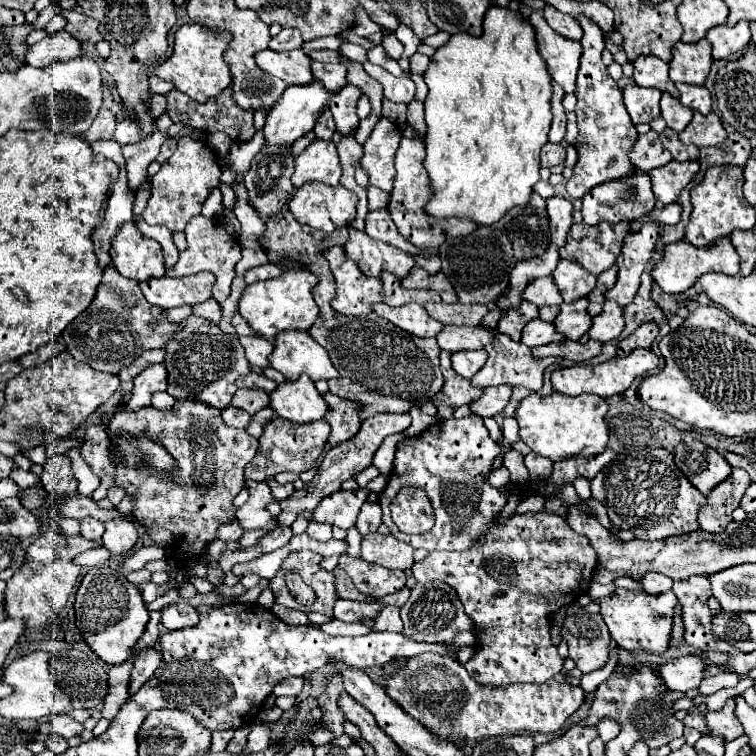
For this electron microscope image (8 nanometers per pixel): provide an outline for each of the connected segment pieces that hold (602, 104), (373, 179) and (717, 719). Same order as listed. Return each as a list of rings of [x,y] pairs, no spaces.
[[[578,15],[576,19],[584,29],[584,37],[580,41],[584,53],[580,59],[578,81],[576,81],[576,99],[578,99],[576,115],[578,115],[580,135],[574,143],[574,147],[578,149],[578,163],[574,165],[574,175],[566,183],[566,191],[572,199],[582,199],[594,185],[624,177],[634,169],[628,159],[628,151],[634,145],[638,133],[634,129],[632,119],[628,117],[622,89],[608,75],[608,69],[600,59],[606,47],[604,31],[586,15]]]
[[[380,119],[364,143],[364,155],[360,159],[362,169],[366,171],[370,185],[380,187],[382,191],[392,191],[394,181],[394,155],[400,145],[400,129],[388,119]]]
[[[730,697],[720,711],[706,713],[708,735],[712,735],[712,737],[722,735],[724,743],[734,741],[736,737],[742,735],[742,725],[740,725],[740,721],[738,721],[738,717],[734,713],[734,707],[736,707],[736,699]]]

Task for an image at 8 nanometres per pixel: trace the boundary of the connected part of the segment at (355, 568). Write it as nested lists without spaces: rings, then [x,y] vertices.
[[[342,555],[338,559],[338,567],[344,569],[352,577],[356,589],[362,595],[370,595],[370,597],[384,597],[384,595],[396,593],[406,583],[406,577],[402,571],[366,563],[366,561],[354,559],[350,555]]]

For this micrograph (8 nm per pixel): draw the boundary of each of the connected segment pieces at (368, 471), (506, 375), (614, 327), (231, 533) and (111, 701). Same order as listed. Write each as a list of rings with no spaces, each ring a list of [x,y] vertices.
[[[370,465],[370,467],[366,467],[362,473],[358,473],[356,475],[356,483],[360,485],[360,487],[366,487],[374,477],[378,477],[380,473],[378,473],[378,469],[374,467],[374,465]]]
[[[484,327],[488,331],[494,333],[494,341],[492,345],[486,345],[484,349],[488,351],[488,361],[486,365],[470,379],[472,385],[476,387],[490,387],[490,385],[522,385],[530,391],[540,391],[542,387],[542,373],[548,365],[552,365],[556,359],[554,357],[548,357],[548,359],[534,359],[532,353],[530,353],[530,347],[526,347],[524,343],[516,343],[512,341],[510,337],[504,337],[502,333],[498,333],[498,329],[494,327]]]
[[[606,301],[602,313],[594,317],[590,331],[584,337],[580,337],[580,341],[596,339],[600,343],[608,343],[608,341],[614,341],[622,333],[622,329],[624,329],[622,307],[612,303],[612,301]]]
[[[234,519],[234,521],[230,521],[230,523],[224,523],[224,525],[218,529],[216,539],[220,539],[220,541],[238,541],[242,533],[244,533],[244,529],[240,527],[238,519]]]
[[[126,661],[122,665],[114,665],[108,671],[108,695],[104,699],[104,709],[102,717],[114,719],[118,713],[120,705],[128,699],[128,681],[130,681],[130,671],[132,671],[132,661]]]

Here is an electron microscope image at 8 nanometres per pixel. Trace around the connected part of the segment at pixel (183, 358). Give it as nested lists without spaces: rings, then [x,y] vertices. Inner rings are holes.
[[[196,315],[184,319],[184,331],[176,335],[166,345],[166,369],[168,369],[168,393],[178,397],[176,391],[202,391],[202,401],[224,409],[232,403],[234,393],[238,391],[236,379],[240,375],[250,373],[248,359],[244,357],[244,349],[238,339],[226,335],[218,325],[208,319],[200,319]]]

